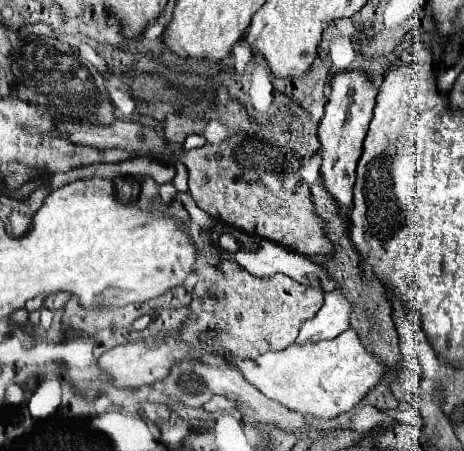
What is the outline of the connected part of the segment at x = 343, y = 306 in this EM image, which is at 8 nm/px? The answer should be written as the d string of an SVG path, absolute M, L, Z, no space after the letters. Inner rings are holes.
M334 290L326 294L326 302L320 308L320 312L302 324L298 342L304 340L326 340L336 338L344 330L350 328L350 316L352 316L352 304L346 298L342 290Z

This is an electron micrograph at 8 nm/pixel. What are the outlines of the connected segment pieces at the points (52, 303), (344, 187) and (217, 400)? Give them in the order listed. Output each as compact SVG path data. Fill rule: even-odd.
M60 292L60 294L52 294L52 296L48 296L48 298L44 300L44 304L46 304L48 308L52 308L52 310L60 310L60 308L64 308L64 304L66 304L68 298L70 298L70 294Z
M360 70L334 74L330 80L330 98L324 108L324 118L318 126L318 138L322 144L322 166L326 190L336 198L342 216L348 214L352 206L352 186L356 180L356 162L362 154L362 140L366 138L368 124L372 120L374 98L378 90L374 82Z
M212 396L210 402L204 404L204 408L206 408L208 412L216 412L216 410L234 410L236 404L230 402L230 400L224 398L224 396Z

